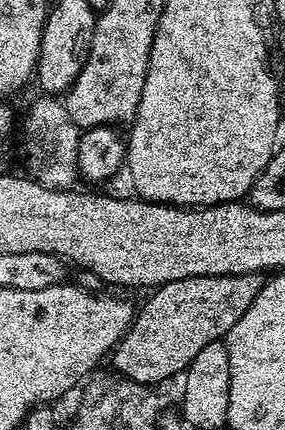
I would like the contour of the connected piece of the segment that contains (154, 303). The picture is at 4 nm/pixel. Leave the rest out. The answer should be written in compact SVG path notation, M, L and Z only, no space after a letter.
M244 272L234 276L196 276L195 278L179 278L175 282L158 284L148 293L142 308L136 309L133 323L125 331L121 341L111 353L111 360L117 369L118 377L134 380L140 384L157 386L160 380L169 380L172 376L180 377L190 362L207 346L207 342L224 340L228 336L231 326L247 314L247 306L255 302L263 283L260 272Z

